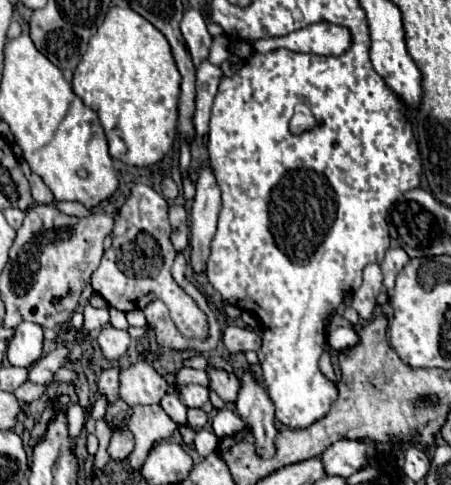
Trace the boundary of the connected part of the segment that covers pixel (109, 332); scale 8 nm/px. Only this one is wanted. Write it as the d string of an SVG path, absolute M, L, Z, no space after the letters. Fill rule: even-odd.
M106 325L102 329L102 333L98 335L98 345L102 349L102 355L108 361L118 361L122 357L122 351L126 351L126 347L122 343L130 343L128 331L118 331L118 329Z

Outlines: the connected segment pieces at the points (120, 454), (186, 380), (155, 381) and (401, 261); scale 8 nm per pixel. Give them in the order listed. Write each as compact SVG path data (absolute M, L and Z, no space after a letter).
M124 427L124 429L118 429L114 431L112 439L110 439L110 445L108 445L108 455L114 463L124 463L130 455L130 451L134 449L134 437L132 433Z
M180 367L176 371L175 387L177 386L177 391L180 387L188 384L198 384L198 385L208 385L208 377L204 371L198 371L198 369L192 369L192 367Z
M138 361L120 371L120 399L130 407L160 403L168 389L168 381L156 373L151 362Z
M394 247L394 249L388 249L388 253L386 253L386 257L384 257L384 261L382 261L382 273L384 273L384 287L388 289L388 291L392 291L394 289L394 279L396 279L396 275L402 271L402 267L408 263L410 259L408 259L408 255L404 253L404 249L400 249L400 247Z

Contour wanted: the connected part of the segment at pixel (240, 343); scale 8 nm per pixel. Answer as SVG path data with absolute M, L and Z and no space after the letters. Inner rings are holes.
M226 327L226 347L230 349L230 353L258 351L262 347L262 337L252 329Z

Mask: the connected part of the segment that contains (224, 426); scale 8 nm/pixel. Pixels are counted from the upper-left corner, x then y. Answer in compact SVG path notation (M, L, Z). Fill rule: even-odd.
M218 411L218 415L214 417L212 429L216 433L216 437L228 437L238 433L240 429L244 429L246 423L242 421L242 417L236 411Z

